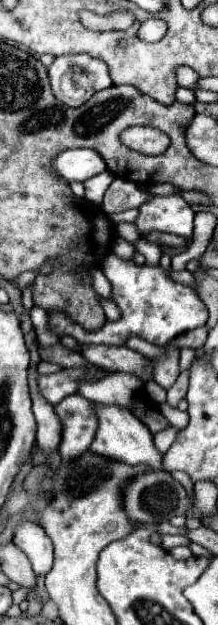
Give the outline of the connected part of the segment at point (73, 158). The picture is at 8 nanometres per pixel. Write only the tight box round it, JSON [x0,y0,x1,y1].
[52,148,106,182]

